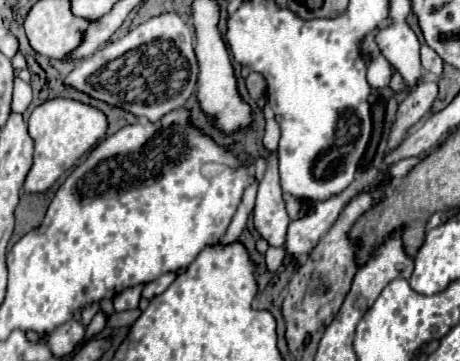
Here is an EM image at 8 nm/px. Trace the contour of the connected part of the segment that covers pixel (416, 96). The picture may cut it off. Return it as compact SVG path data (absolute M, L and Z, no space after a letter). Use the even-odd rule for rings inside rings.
M418 82L416 90L408 94L406 100L398 106L396 122L388 134L388 148L396 148L410 126L414 126L420 118L424 118L430 112L430 106L436 98L436 84L434 82Z

